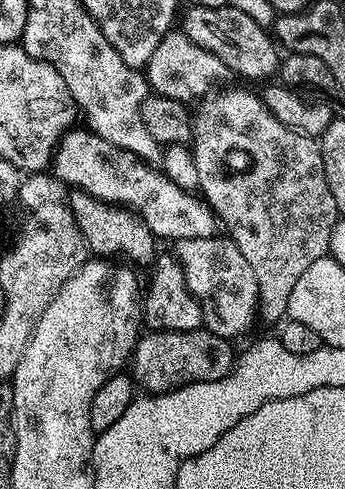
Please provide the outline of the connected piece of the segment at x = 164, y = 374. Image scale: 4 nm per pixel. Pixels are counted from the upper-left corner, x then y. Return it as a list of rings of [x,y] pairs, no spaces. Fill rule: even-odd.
[[[206,327],[168,333],[147,331],[135,343],[129,369],[140,390],[151,395],[169,393],[182,385],[221,379],[226,373],[230,373],[237,356],[236,350],[231,350],[231,345],[232,342],[228,338],[213,335]]]

